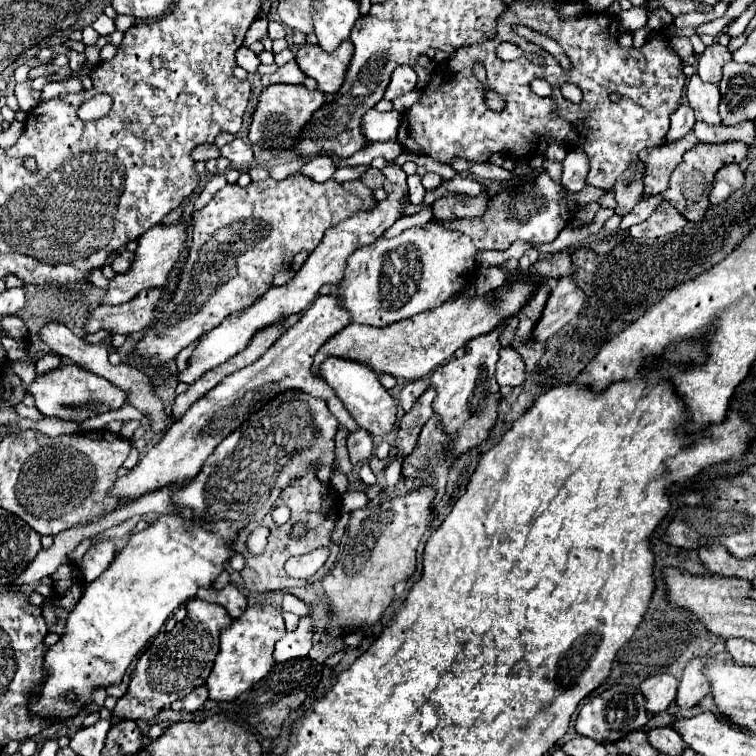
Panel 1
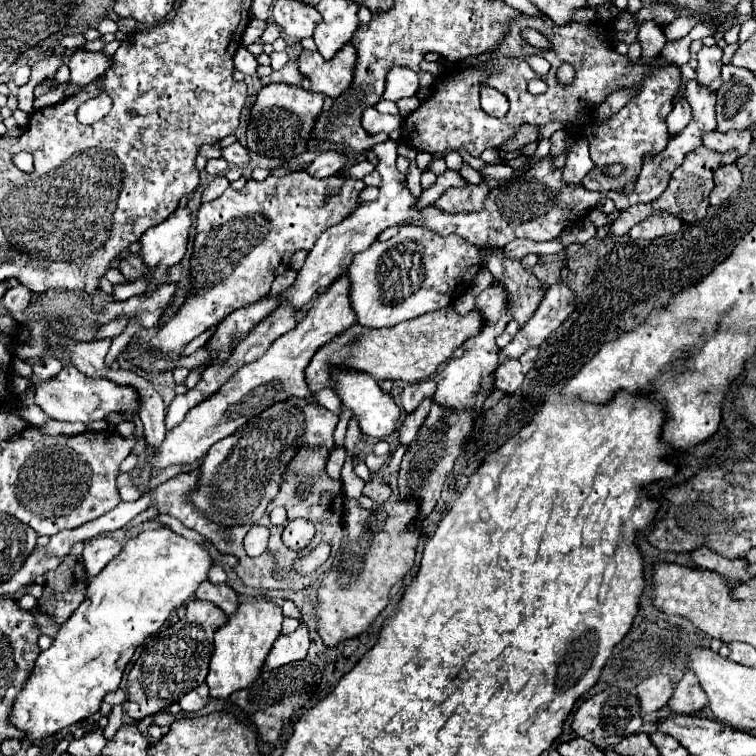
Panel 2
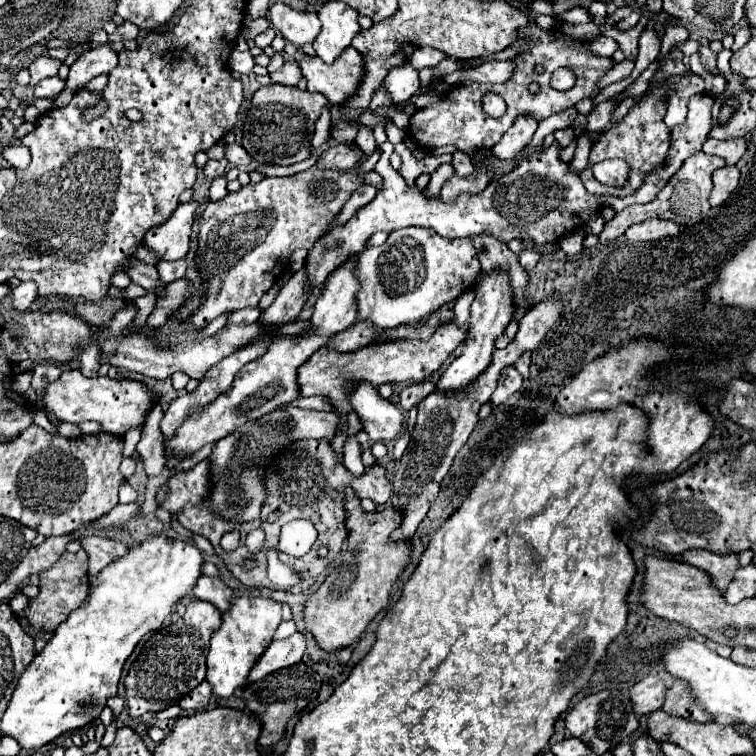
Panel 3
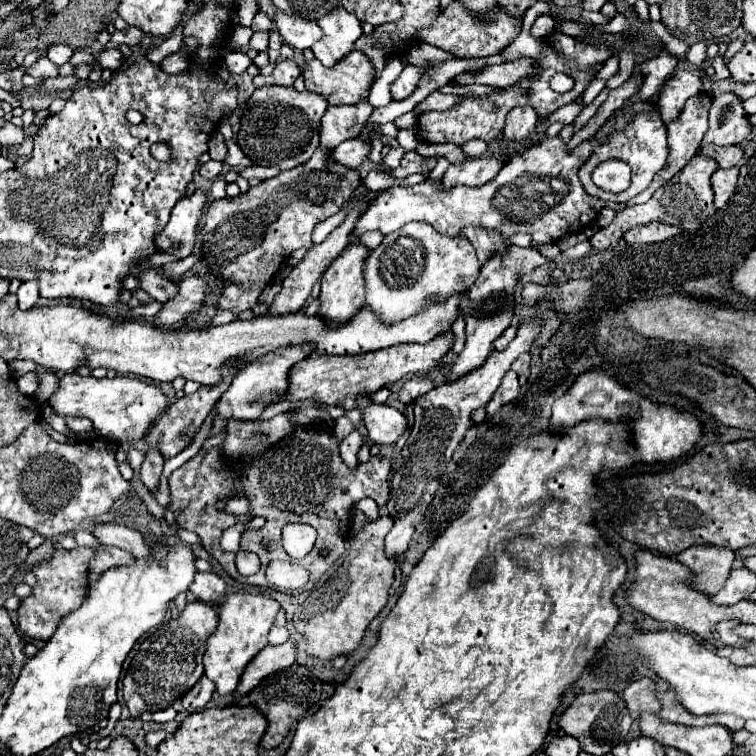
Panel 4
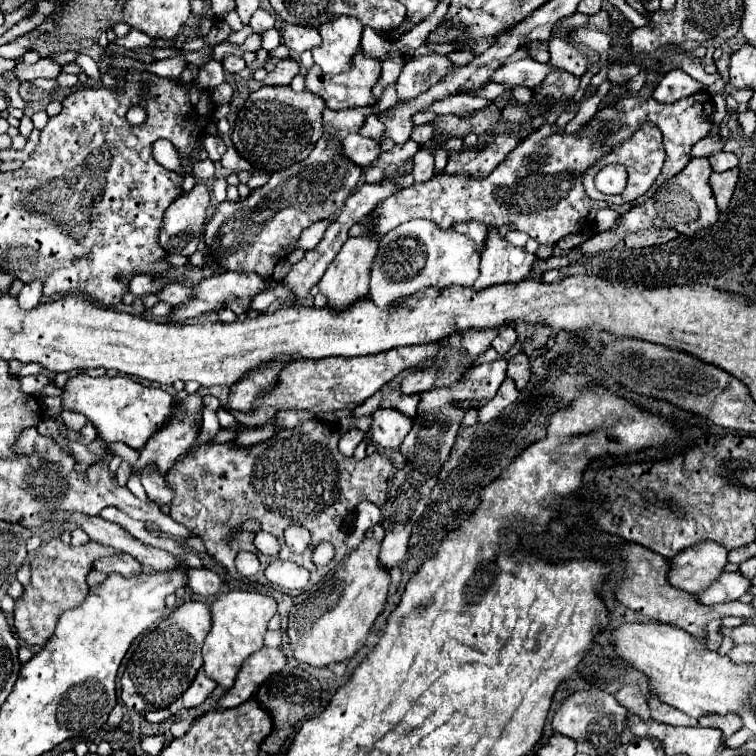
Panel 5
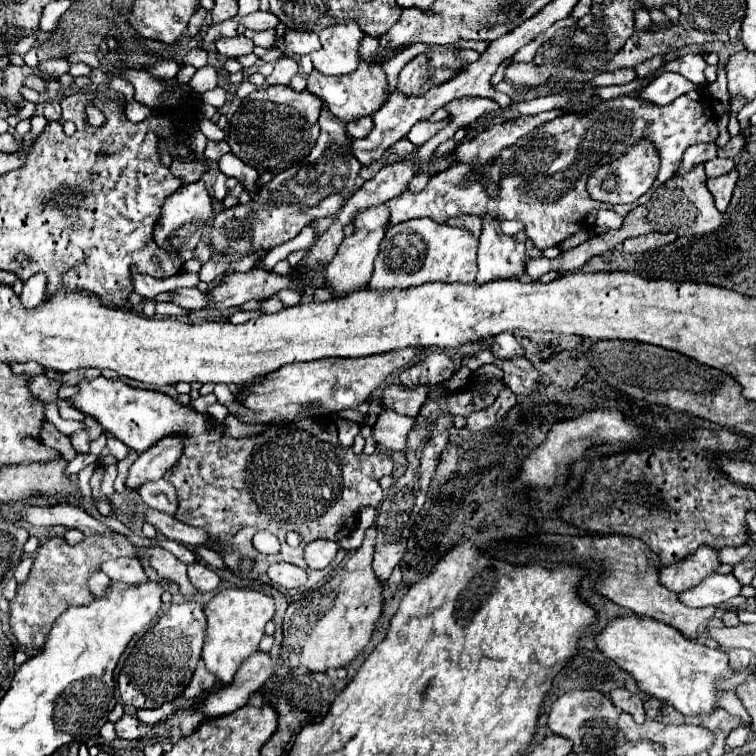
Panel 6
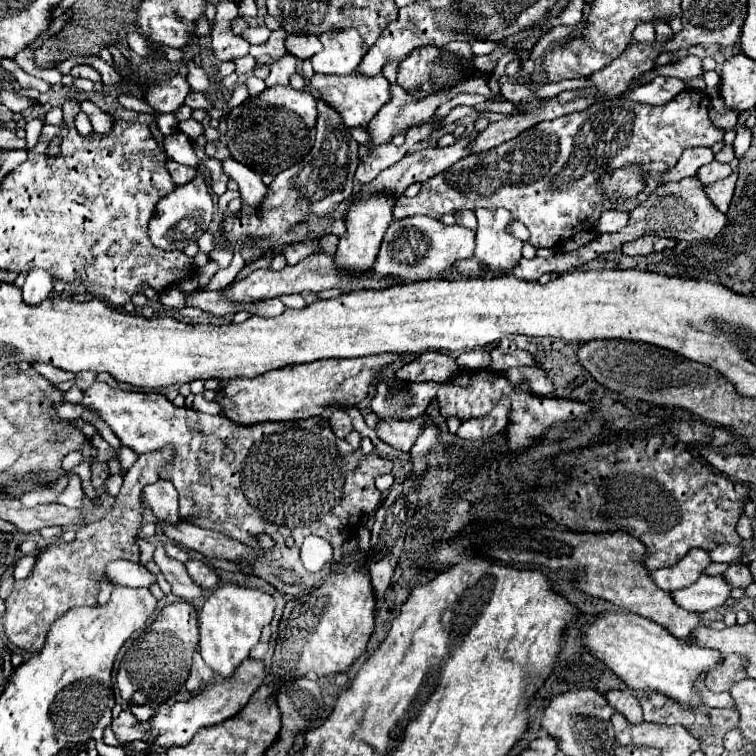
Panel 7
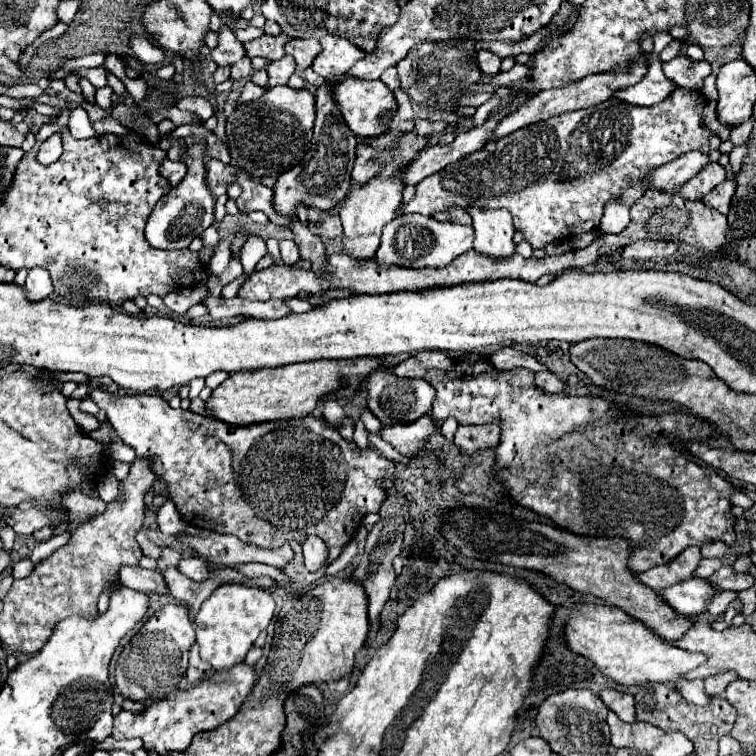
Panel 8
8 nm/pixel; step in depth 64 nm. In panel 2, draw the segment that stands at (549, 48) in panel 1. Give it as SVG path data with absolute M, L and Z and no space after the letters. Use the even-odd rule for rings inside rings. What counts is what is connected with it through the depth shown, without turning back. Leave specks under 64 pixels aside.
M526 28L523 30L522 35L528 43L541 50L546 50L549 47L548 39L536 30ZM564 63L560 69L557 70L557 79L564 85L572 83L575 77L574 67L570 63Z

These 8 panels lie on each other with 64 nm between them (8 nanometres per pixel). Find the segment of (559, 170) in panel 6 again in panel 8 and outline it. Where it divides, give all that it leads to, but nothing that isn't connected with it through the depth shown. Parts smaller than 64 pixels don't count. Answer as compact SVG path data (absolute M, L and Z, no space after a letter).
M676 88L664 102L654 106L632 106L616 98L574 112L552 116L544 122L520 128L496 142L488 142L482 150L464 156L456 164L446 166L442 172L428 176L416 184L412 202L400 206L398 214L418 212L432 216L450 206L478 206L478 208L504 208L514 218L514 228L524 234L532 248L544 248L550 240L564 240L582 232L596 230L602 217L602 208L610 196L618 196L626 184L638 184L650 170L680 158L686 152L698 150L710 154L720 148L722 140L702 126L702 108L706 106L704 94L690 88Z

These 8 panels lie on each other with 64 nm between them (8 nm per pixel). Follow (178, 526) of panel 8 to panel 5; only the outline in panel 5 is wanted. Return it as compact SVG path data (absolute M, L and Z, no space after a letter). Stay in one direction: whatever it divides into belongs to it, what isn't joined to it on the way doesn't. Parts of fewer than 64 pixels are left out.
M146 468L146 472L142 472L142 486L146 490L146 496L154 504L170 506L170 502L174 498L174 492L164 482L164 476L158 476L158 472L154 472L152 468Z

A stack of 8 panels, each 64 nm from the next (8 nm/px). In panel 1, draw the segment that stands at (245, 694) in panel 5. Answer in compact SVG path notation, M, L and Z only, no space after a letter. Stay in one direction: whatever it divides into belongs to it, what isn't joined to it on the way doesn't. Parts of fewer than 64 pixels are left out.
M308 616L300 618L300 624L294 632L284 634L276 642L274 662L286 662L292 658L304 658L312 648L312 620Z

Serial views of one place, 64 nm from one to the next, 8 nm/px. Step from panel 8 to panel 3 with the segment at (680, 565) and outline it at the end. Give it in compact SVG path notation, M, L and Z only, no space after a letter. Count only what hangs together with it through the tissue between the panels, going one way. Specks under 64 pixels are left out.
M688 550L682 554L682 562L704 570L718 590L726 590L738 568L738 554L714 554L710 550Z

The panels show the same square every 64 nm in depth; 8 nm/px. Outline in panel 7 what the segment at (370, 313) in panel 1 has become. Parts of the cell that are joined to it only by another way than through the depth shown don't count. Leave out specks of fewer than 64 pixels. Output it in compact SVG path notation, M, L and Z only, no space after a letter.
M416 214L408 216L406 220L394 220L388 226L374 262L374 272L380 276L394 276L402 282L440 278L446 270L452 268L454 260L472 256L474 249L475 232L471 229L457 224L448 226L436 218Z

